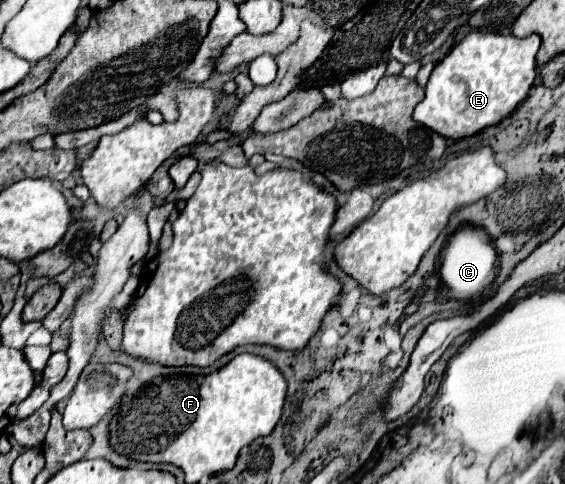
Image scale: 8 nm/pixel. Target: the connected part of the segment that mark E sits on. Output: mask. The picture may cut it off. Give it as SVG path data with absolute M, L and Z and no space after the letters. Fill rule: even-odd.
M484 32L468 34L436 64L426 84L426 96L414 108L414 120L452 140L474 136L502 122L528 96L536 78L538 50L538 34L526 38Z

